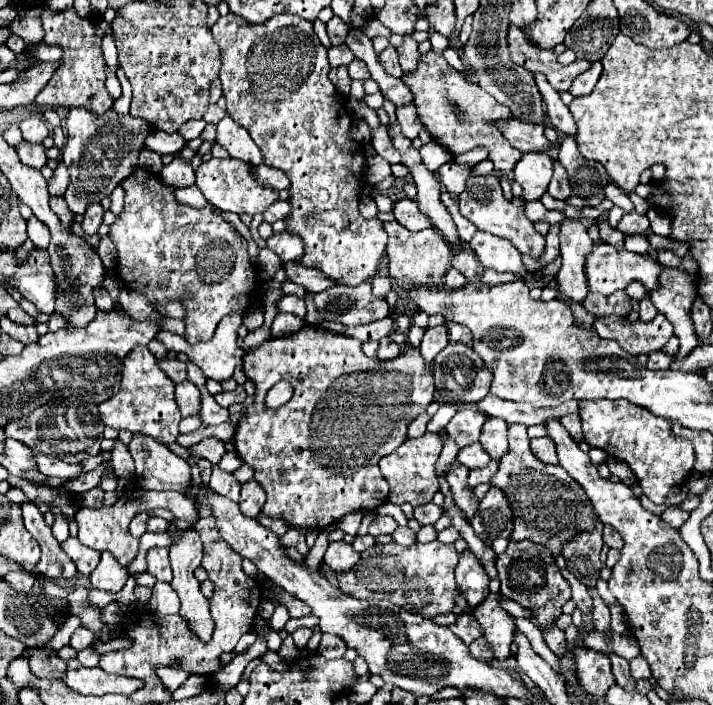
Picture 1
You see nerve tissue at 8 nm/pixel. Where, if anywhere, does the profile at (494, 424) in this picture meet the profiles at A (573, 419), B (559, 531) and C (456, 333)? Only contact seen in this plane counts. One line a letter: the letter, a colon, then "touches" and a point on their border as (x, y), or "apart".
A: apart
B: touches (507, 442)
C: apart

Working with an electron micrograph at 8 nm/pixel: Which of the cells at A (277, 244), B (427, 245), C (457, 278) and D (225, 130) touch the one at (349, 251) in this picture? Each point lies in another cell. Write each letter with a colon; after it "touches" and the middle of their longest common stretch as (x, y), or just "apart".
A: touches (301, 240)
B: touches (387, 236)
C: apart
D: touches (249, 136)

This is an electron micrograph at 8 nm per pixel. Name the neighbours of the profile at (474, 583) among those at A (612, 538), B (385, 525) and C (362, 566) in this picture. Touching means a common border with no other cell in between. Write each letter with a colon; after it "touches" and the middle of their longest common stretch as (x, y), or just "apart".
A: apart
B: apart
C: touches (454, 576)

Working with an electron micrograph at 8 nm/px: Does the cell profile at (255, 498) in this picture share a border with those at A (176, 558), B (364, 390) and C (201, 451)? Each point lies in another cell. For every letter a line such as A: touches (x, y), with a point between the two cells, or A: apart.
A: apart
B: touches (263, 490)
C: apart

